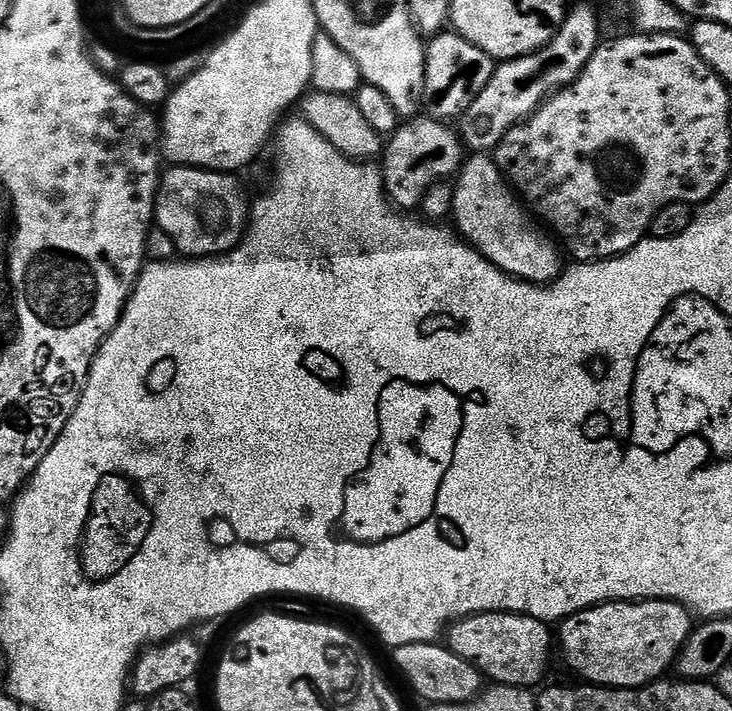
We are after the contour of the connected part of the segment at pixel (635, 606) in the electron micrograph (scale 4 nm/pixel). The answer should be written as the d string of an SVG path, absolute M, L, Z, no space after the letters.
M614 600L610 604L601 604L594 608L587 608L582 610L578 614L568 617L567 620L563 621L558 628L558 652L564 655L564 660L581 676L581 681L587 682L592 686L603 686L606 688L642 688L646 684L659 681L660 676L664 671L673 667L674 661L677 656L680 655L684 644L688 640L688 635L691 634L694 627L694 616L693 613L689 612L688 609L683 608L678 602L673 600Z

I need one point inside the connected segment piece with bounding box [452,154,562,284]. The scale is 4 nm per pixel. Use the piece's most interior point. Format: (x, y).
(484, 206)

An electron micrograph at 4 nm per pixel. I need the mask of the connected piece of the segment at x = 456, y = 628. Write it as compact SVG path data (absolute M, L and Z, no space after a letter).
M480 612L476 616L465 616L455 621L447 629L446 646L458 658L470 662L478 669L481 677L490 679L500 686L531 689L548 672L548 663L554 656L554 632L545 621L529 616L520 616L517 612Z

